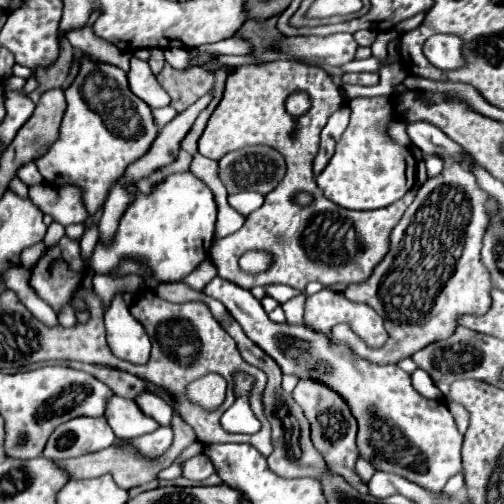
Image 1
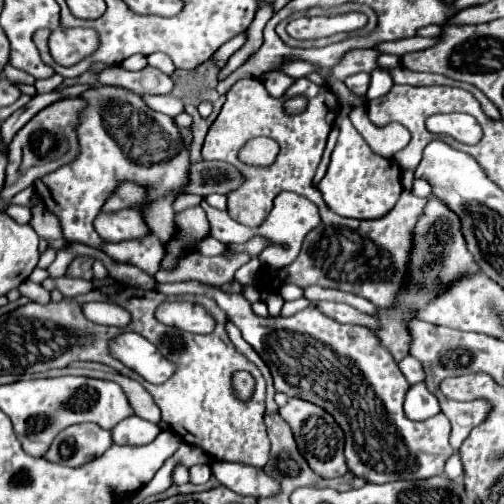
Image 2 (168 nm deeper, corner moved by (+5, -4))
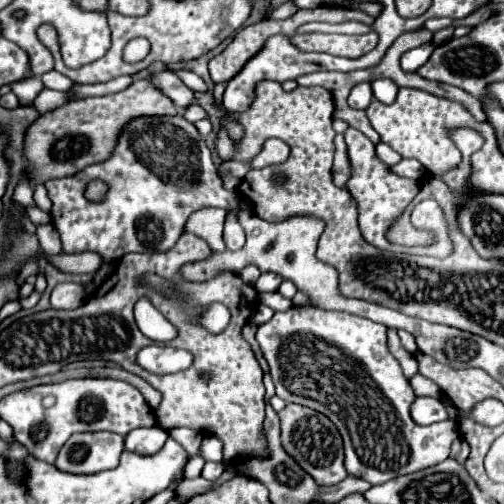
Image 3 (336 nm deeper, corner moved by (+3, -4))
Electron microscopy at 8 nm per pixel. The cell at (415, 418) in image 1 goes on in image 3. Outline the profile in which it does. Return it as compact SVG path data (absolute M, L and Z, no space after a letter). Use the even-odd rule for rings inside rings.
M293 306L287 312L275 312L269 322L257 328L255 338L271 368L277 396L285 402L295 402L325 414L339 428L345 446L345 468L351 476L363 478L375 486L403 474L425 470L433 464L441 464L449 456L451 442L459 438L457 424L451 420L429 426L419 426L411 420L409 406L415 394L399 362L387 348L387 326L383 324L347 312Z

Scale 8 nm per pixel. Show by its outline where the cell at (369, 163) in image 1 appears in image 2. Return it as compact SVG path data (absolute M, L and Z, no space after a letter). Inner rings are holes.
M341 110L337 118L339 126L339 140L331 156L329 170L325 178L319 182L319 190L327 202L327 206L345 218L357 218L357 220L375 220L383 218L399 200L403 186L401 186L401 168L395 164L393 158L383 158L375 154L363 136L353 128L349 120L349 110Z

